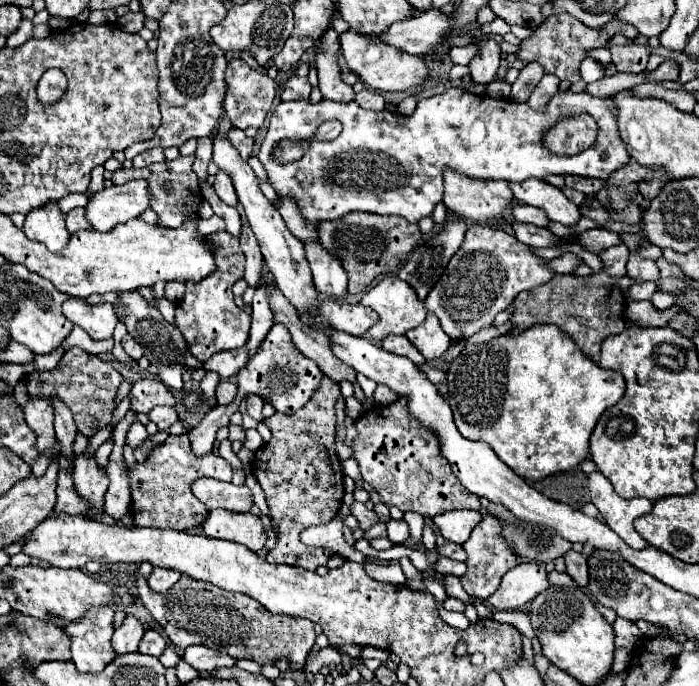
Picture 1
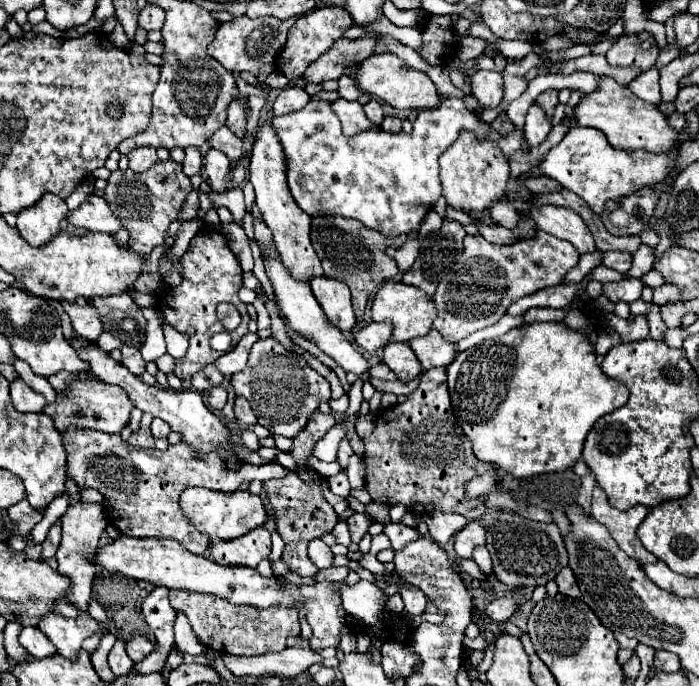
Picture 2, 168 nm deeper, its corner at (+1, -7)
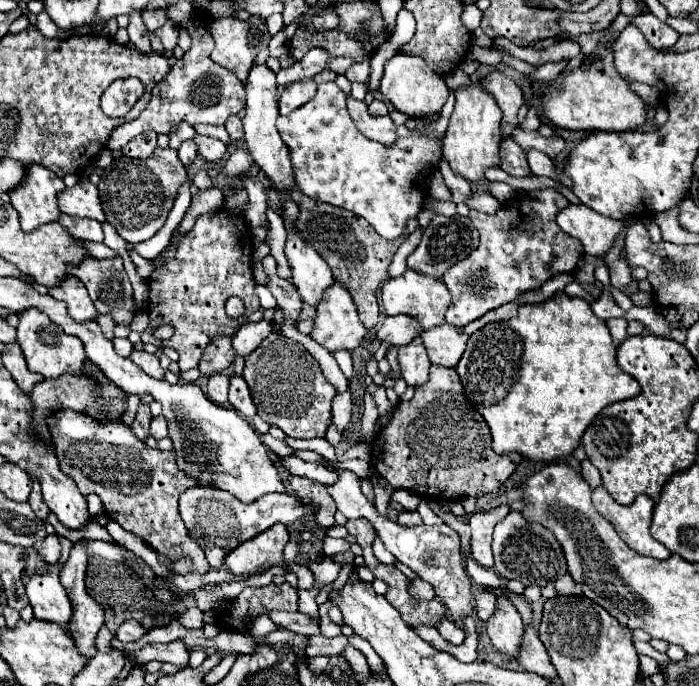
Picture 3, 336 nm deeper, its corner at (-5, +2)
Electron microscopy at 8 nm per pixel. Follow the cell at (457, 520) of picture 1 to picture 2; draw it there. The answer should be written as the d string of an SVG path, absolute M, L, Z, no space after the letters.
M474 520L474 522L468 522L458 532L454 548L456 548L456 554L460 558L472 558L474 548L484 546L484 544L486 544L486 530L484 530L484 526L478 520Z

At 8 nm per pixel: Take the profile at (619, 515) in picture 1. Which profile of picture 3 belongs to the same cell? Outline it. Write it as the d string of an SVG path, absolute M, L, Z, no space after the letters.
M600 485L592 493L592 501L596 509L602 513L604 519L608 519L618 535L640 555L648 555L654 559L668 559L672 553L658 543L650 535L650 519L654 501L648 495L636 497L636 501L628 507L616 503L610 493Z

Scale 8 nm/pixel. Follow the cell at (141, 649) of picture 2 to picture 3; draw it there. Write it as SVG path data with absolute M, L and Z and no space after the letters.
M126 621L120 625L120 629L116 631L116 639L122 643L130 643L130 641L138 641L146 635L146 629L138 623L138 621Z

